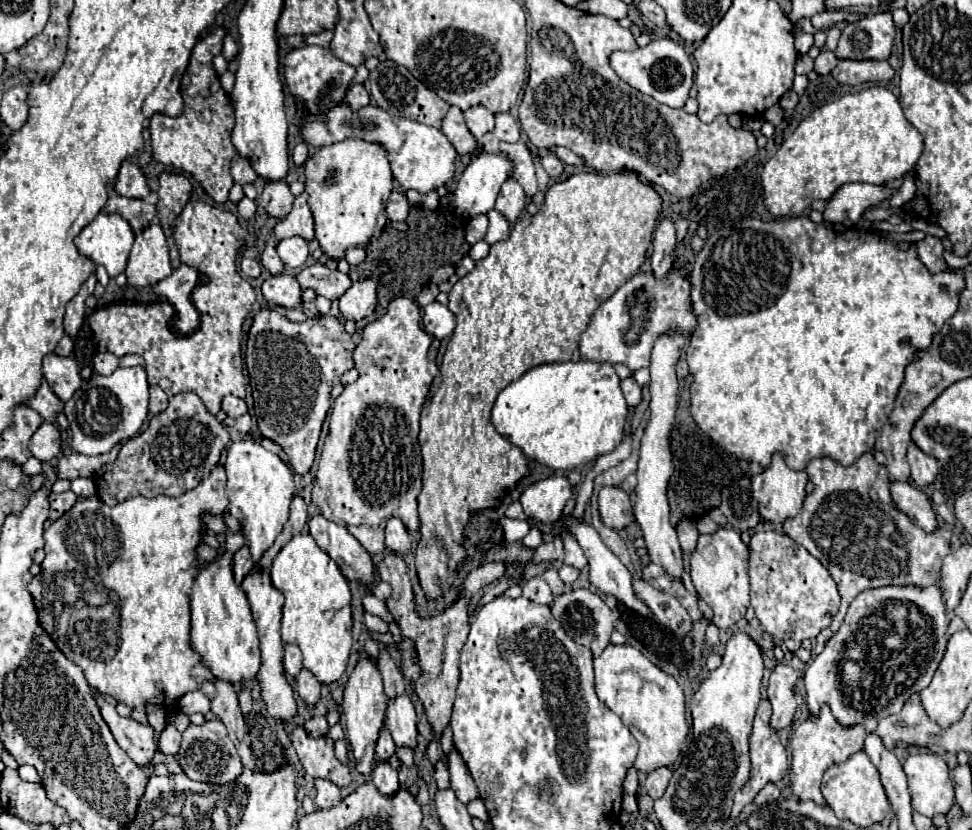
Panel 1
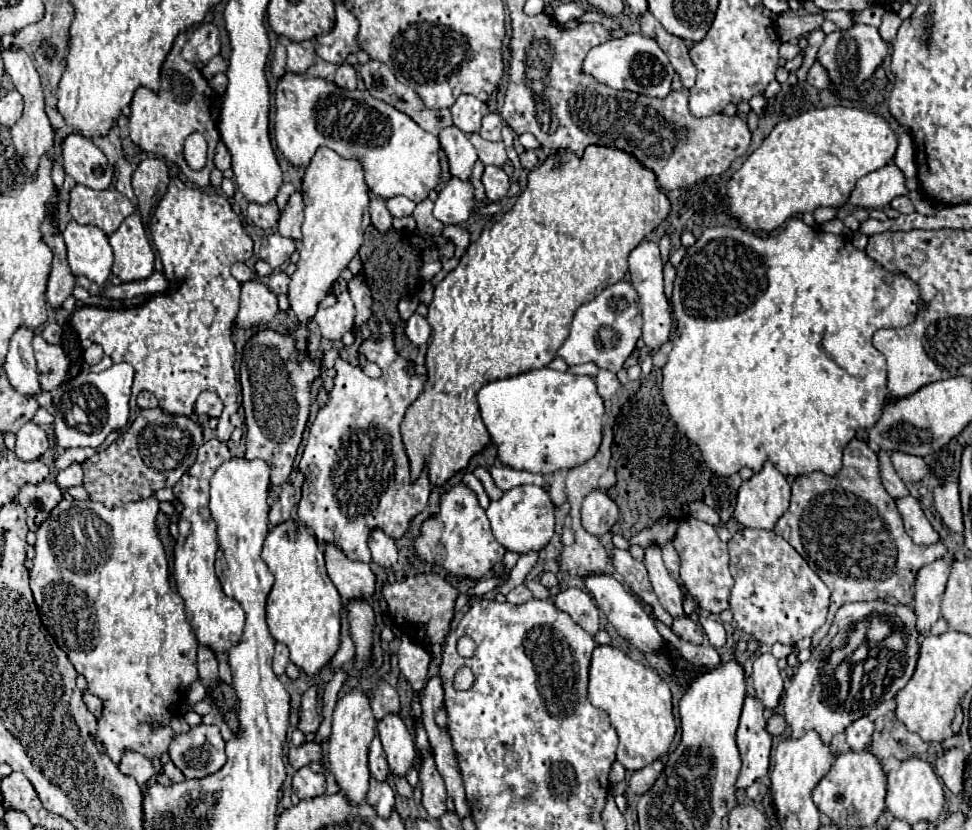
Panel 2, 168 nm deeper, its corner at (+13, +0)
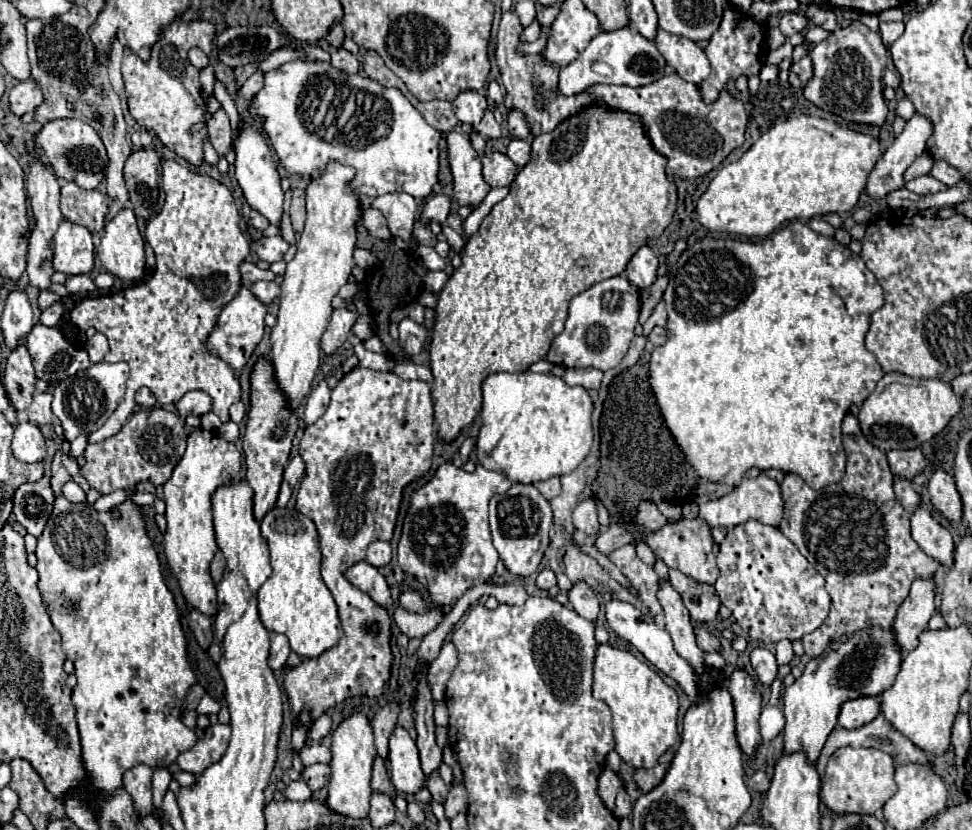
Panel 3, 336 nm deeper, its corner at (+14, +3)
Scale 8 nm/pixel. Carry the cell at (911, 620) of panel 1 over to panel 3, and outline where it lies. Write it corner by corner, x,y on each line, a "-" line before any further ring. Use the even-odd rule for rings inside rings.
866,628
844,644
830,644
826,652
806,664
802,676
784,690
784,752
804,752
806,760
814,764
838,722
840,704
858,696
880,696
894,684
900,662
900,648
894,642
892,630

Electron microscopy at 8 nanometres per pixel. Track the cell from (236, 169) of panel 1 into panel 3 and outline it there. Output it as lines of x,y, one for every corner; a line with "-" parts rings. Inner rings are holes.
218,110
212,120
208,122
208,136
210,136
210,142
214,146
214,150
224,156
228,150
230,150
230,144
232,144
232,132
230,132
230,120
226,116
224,110

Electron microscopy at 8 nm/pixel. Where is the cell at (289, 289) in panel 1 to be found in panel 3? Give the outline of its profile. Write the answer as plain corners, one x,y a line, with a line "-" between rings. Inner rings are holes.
240,288
240,292
236,294
236,298
224,306
224,310
218,316
216,326
212,328
206,346
212,354
216,354
218,358
222,358
234,372
236,378
240,378
242,368
246,366
246,362
250,360
254,348
258,346
258,342
262,340
264,334
264,316
266,316
266,306
248,290
248,288

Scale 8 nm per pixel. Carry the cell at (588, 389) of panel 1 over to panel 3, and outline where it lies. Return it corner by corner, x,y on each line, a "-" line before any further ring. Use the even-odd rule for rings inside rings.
496,372
486,378
482,390
482,428
476,440
476,460
486,470
506,474
510,482
534,484
540,480
548,480
552,476
570,474
588,456
592,446
592,400
584,388
566,386
562,378
550,374

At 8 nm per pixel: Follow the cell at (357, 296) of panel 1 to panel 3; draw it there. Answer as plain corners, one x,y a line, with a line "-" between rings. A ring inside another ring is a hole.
338,308
332,312
332,320
328,324
328,330
322,336
322,350
324,354
334,354
348,338
352,324
356,322
356,312
350,312
346,308

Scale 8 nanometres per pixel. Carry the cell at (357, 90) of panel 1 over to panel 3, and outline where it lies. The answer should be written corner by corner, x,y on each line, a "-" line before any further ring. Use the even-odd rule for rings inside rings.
338,48
338,50
332,52
332,64
334,64
334,68
338,68
338,70
342,70
342,72
346,72
346,74
354,74
354,72
360,70
358,58
352,56
352,54
350,54
348,50
344,50
344,48

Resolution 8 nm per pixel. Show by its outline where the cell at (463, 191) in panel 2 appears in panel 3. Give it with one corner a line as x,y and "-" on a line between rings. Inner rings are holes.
436,194
436,196
428,198
422,212
420,212
420,216
418,216
418,222
422,226
428,226
430,222
442,224
446,220
448,212
450,212
450,204
452,204
452,200
444,194

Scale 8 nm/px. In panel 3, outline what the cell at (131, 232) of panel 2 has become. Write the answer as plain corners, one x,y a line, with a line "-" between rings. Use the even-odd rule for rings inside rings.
132,208
120,210
104,228
96,256
112,276
134,282
144,274
144,240
140,236

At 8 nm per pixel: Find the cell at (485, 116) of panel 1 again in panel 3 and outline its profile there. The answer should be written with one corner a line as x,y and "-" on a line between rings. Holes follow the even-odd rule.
474,90
460,92
452,104
454,104
456,118
462,124
470,124
470,126
476,126
478,120
482,120
486,106
488,106
486,98
480,92
474,92

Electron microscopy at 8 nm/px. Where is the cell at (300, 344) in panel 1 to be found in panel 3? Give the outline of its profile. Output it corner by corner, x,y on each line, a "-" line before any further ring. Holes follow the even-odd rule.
260,358
252,372
252,394
250,394
250,420
246,426
246,434
242,440
244,456
246,456
246,482
252,488
254,496
254,518
260,522
270,508
274,508
282,472
288,464
292,438
298,430
298,418
294,412
286,408
286,398
282,392
278,392
278,386
274,384
274,370
270,368
270,360

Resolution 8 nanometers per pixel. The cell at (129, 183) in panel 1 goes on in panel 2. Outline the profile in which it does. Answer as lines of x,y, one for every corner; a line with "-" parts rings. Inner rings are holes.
67,135
61,141
63,169
79,185
89,189
109,189
113,183
115,167
109,163
105,153
83,135

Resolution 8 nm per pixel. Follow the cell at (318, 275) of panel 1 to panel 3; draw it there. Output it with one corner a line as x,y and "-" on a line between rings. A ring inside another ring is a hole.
254,282
250,286
250,292
262,302
262,304
270,304
278,294
280,294
280,288
276,282

